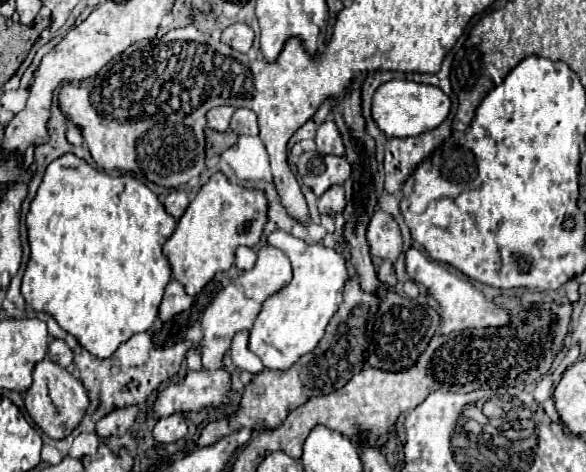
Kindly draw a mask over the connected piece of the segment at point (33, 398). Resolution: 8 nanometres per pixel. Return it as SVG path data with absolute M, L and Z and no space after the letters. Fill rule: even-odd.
M42 359L40 363L36 363L32 377L34 377L34 383L26 391L26 399L24 399L28 415L50 439L68 437L78 427L78 423L82 421L90 405L90 399L86 395L86 389L82 387L82 381L76 379L72 373L68 373L64 367L48 359Z

